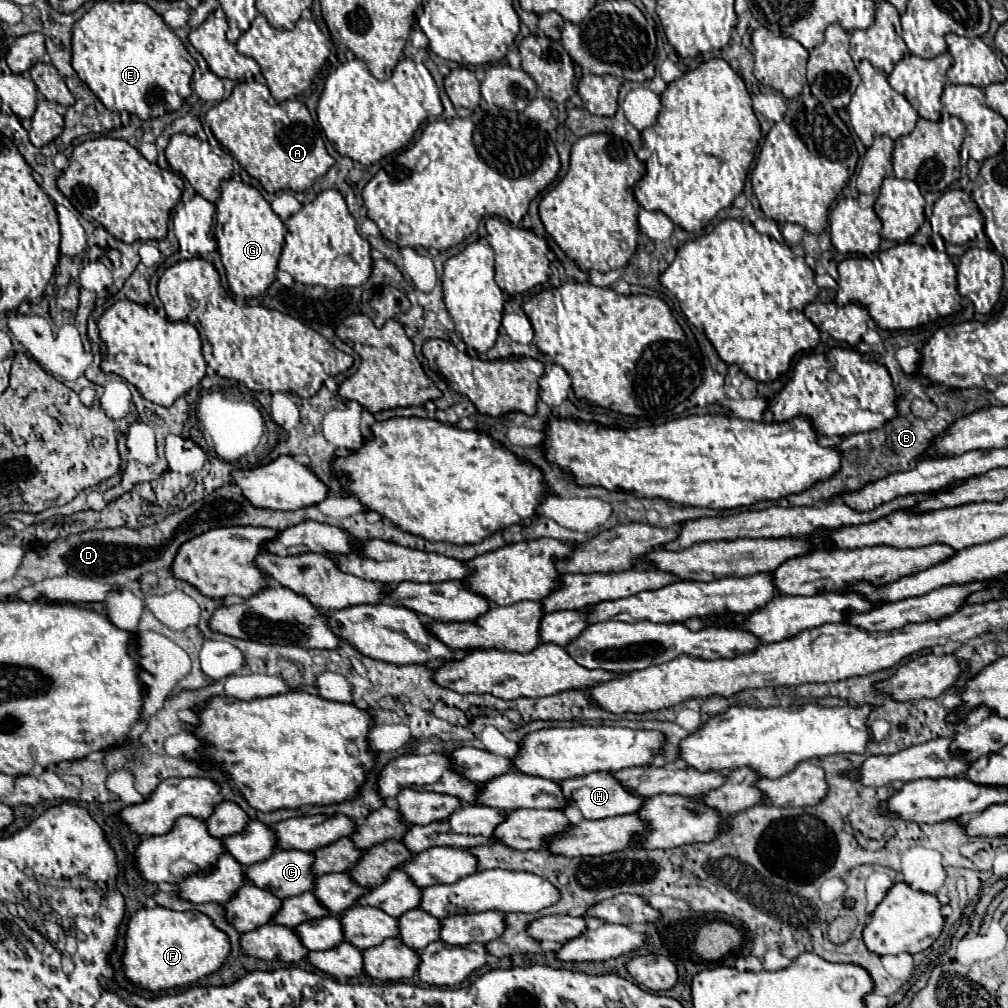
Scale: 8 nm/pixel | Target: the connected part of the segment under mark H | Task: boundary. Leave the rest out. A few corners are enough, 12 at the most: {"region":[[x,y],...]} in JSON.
{"region":[[608,772],[564,780],[588,820],[634,814],[648,800]]}

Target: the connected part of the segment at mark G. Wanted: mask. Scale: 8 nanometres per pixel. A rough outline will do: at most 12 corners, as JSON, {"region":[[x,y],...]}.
{"region":[[224,180],[216,244],[234,296],[276,280],[286,228],[262,194]]}

